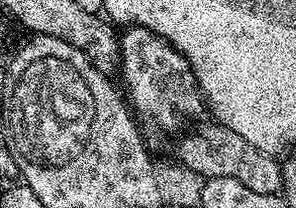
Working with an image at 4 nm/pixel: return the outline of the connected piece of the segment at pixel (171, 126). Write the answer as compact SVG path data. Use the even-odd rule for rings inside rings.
M142 27L122 30L119 37L118 72L123 73L122 88L126 100L134 116L144 126L147 124L149 128L160 129L163 133L178 134L188 128L187 121L194 122L199 119L194 117L205 113L203 94L199 92L189 63L165 38L158 37L153 31Z

